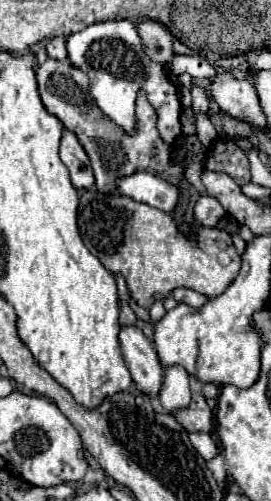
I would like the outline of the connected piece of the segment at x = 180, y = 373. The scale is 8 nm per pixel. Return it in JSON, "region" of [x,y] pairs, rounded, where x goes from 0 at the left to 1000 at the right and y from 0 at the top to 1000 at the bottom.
{"region":[[[668,731],[609,735],[601,750],[601,774],[587,778],[587,802],[609,818],[638,822],[661,814],[683,814],[705,798],[697,782],[697,750]]]}

